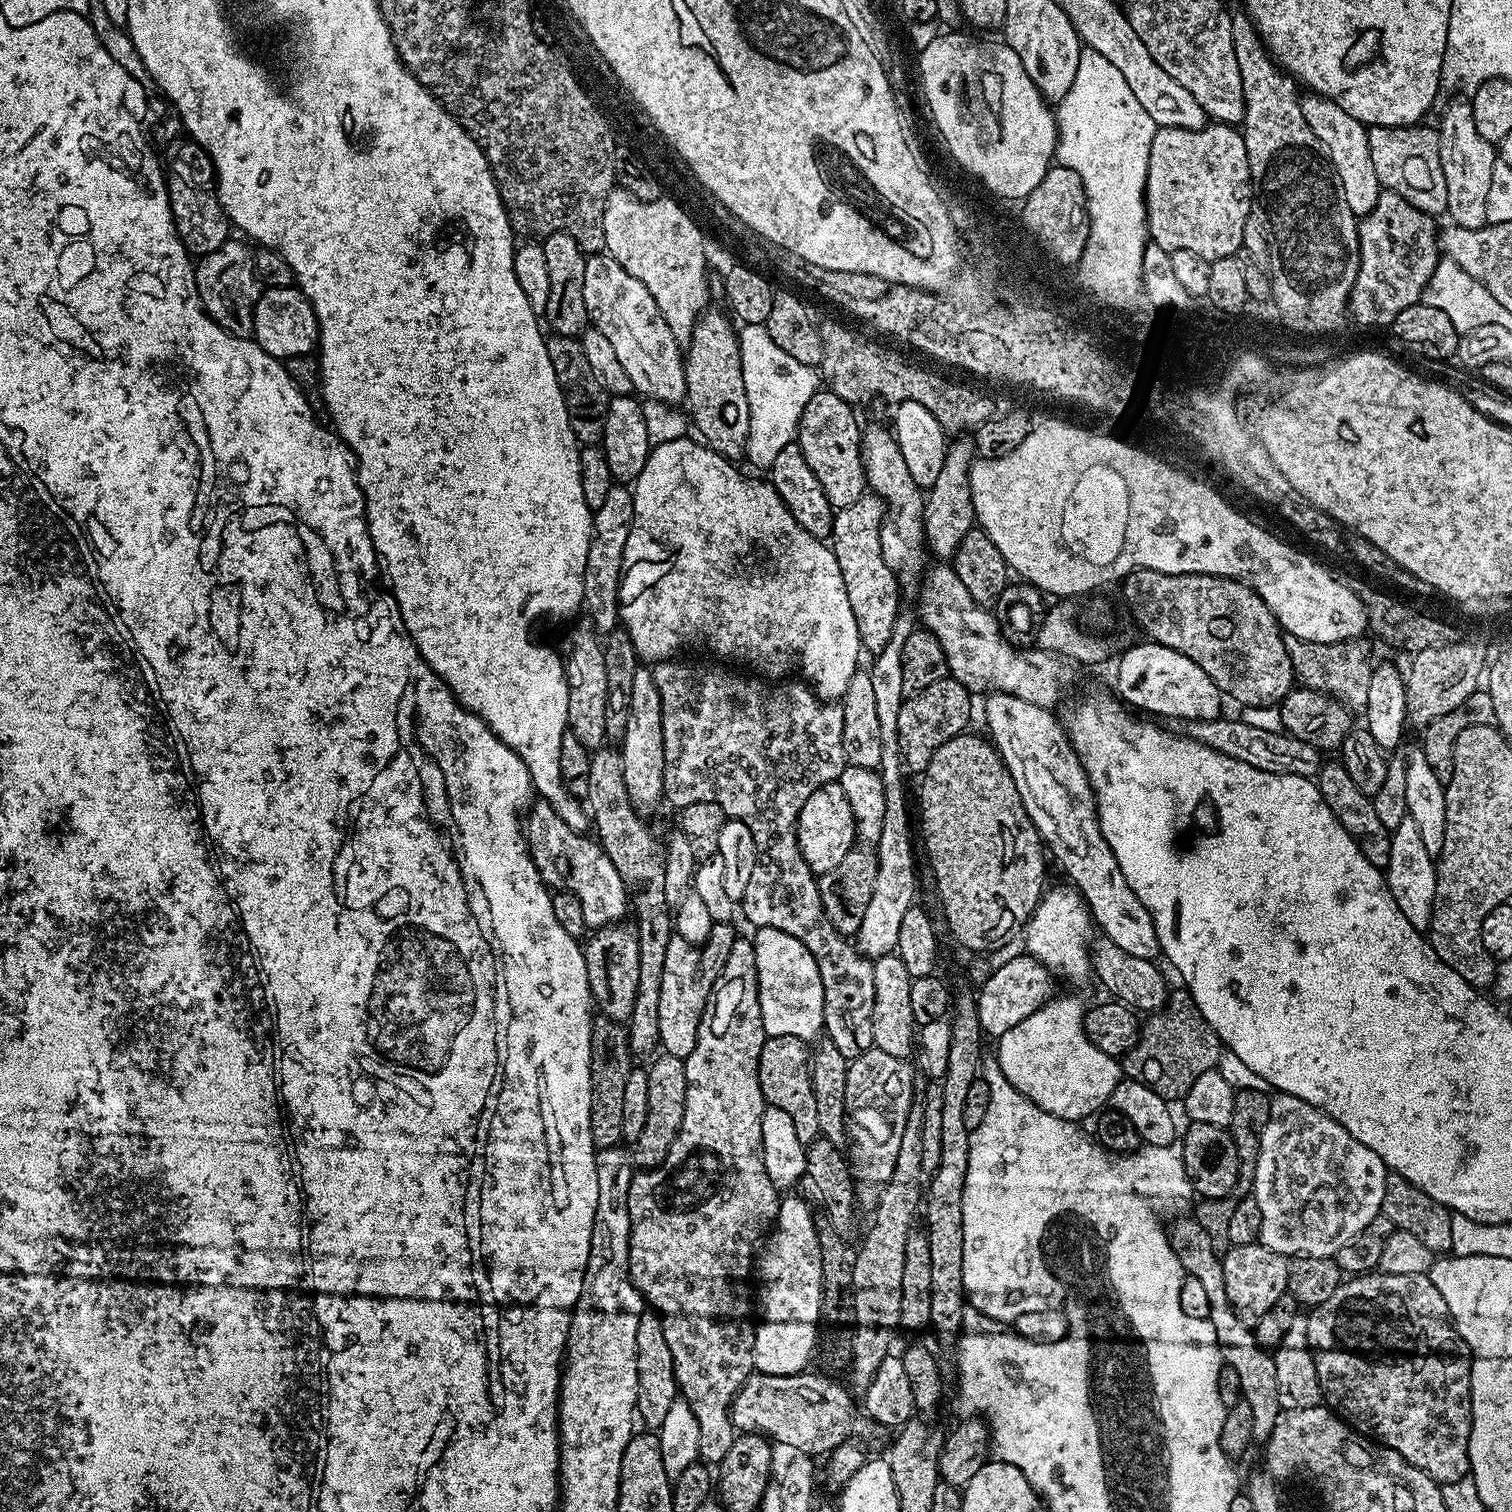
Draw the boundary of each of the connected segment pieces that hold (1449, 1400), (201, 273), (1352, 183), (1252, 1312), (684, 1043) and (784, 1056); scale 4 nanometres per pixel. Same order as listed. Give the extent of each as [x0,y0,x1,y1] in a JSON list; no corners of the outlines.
[[1306,1270,1472,1484],[195,238,262,342],[1300,94,1382,218],[1222,1244,1289,1326],[658,926,732,1059],[758,1036,820,1146]]

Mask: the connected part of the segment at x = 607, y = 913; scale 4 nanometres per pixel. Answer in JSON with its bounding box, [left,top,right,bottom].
[522,803,630,929]

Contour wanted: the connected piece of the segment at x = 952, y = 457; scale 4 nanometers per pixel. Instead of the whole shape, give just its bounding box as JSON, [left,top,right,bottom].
[924,439,977,562]

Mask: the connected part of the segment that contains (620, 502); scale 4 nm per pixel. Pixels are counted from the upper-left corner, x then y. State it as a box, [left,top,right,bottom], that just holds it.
[584,486,633,634]

